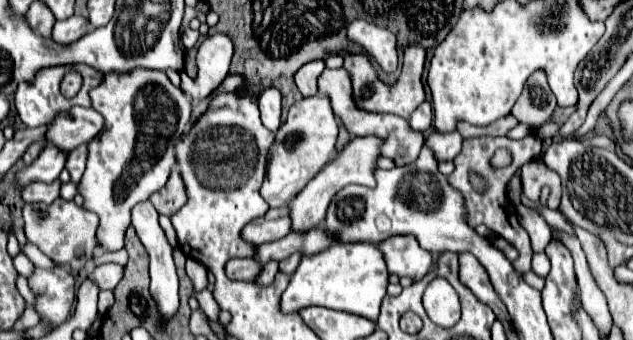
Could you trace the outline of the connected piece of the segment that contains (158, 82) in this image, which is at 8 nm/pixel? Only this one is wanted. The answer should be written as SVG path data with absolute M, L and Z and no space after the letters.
M135 67L127 75L119 75L117 71L109 71L103 75L103 83L91 89L91 107L99 111L105 119L103 131L91 139L87 145L87 169L79 183L79 193L85 197L83 207L99 215L97 237L105 251L123 249L125 229L131 225L131 209L139 201L147 201L151 193L159 191L175 165L175 143L181 133L187 129L191 117L191 99L175 87L163 71L151 71L143 67Z

